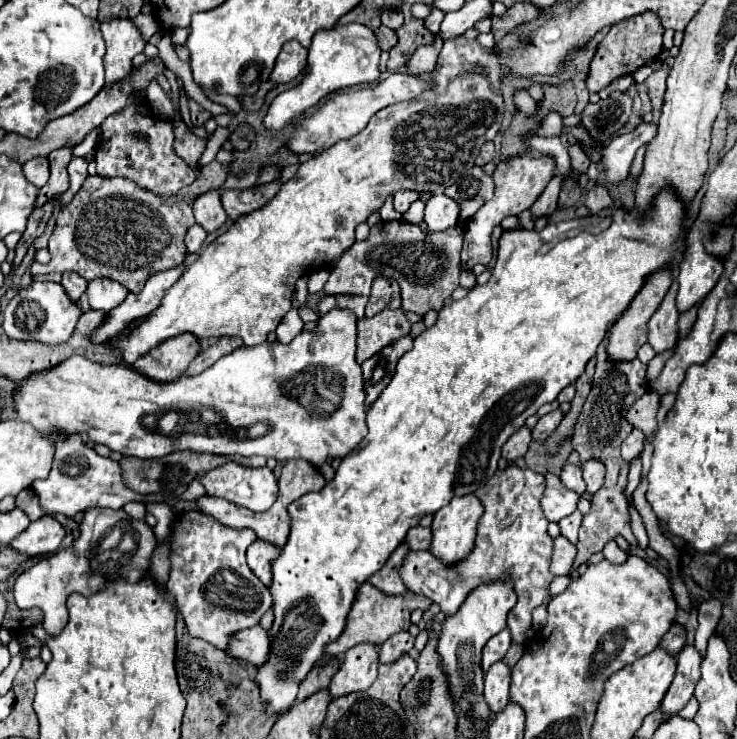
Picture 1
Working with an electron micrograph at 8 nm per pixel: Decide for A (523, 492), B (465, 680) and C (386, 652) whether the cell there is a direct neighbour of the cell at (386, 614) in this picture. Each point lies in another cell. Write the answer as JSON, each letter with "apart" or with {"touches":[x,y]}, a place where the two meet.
{"A":{"touches":[419,595]},"B":"apart","C":{"touches":[391,636]}}

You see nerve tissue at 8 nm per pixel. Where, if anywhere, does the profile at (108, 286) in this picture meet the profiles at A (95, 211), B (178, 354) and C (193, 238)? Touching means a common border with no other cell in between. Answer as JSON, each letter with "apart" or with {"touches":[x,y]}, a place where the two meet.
{"A":{"touches":[110,279]},"B":"apart","C":"apart"}

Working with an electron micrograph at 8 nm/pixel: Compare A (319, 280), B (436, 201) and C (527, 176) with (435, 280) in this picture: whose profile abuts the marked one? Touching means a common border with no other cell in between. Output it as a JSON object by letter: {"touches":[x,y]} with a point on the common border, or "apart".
{"A":{"touches":[326,281]},"B":{"touches":[443,230]},"C":{"touches":[461,250]}}

